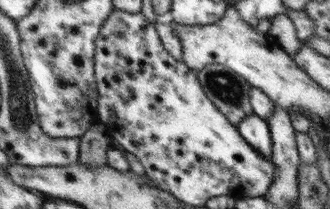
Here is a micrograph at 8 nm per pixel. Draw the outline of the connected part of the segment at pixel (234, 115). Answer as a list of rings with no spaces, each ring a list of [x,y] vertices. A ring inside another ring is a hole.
[[[220,64],[210,65],[196,74],[206,97],[234,126],[253,114],[250,99],[253,87],[243,76]]]

